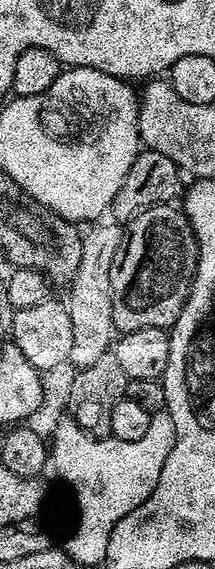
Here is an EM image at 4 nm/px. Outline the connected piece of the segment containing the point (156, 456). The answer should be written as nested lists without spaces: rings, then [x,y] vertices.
[[[167,412],[153,415],[151,425],[140,440],[119,440],[112,436],[97,438],[89,435],[70,416],[63,416],[51,438],[51,466],[73,489],[75,506],[117,506],[117,519],[135,512],[159,484],[159,472],[171,456],[175,444],[175,420]]]

